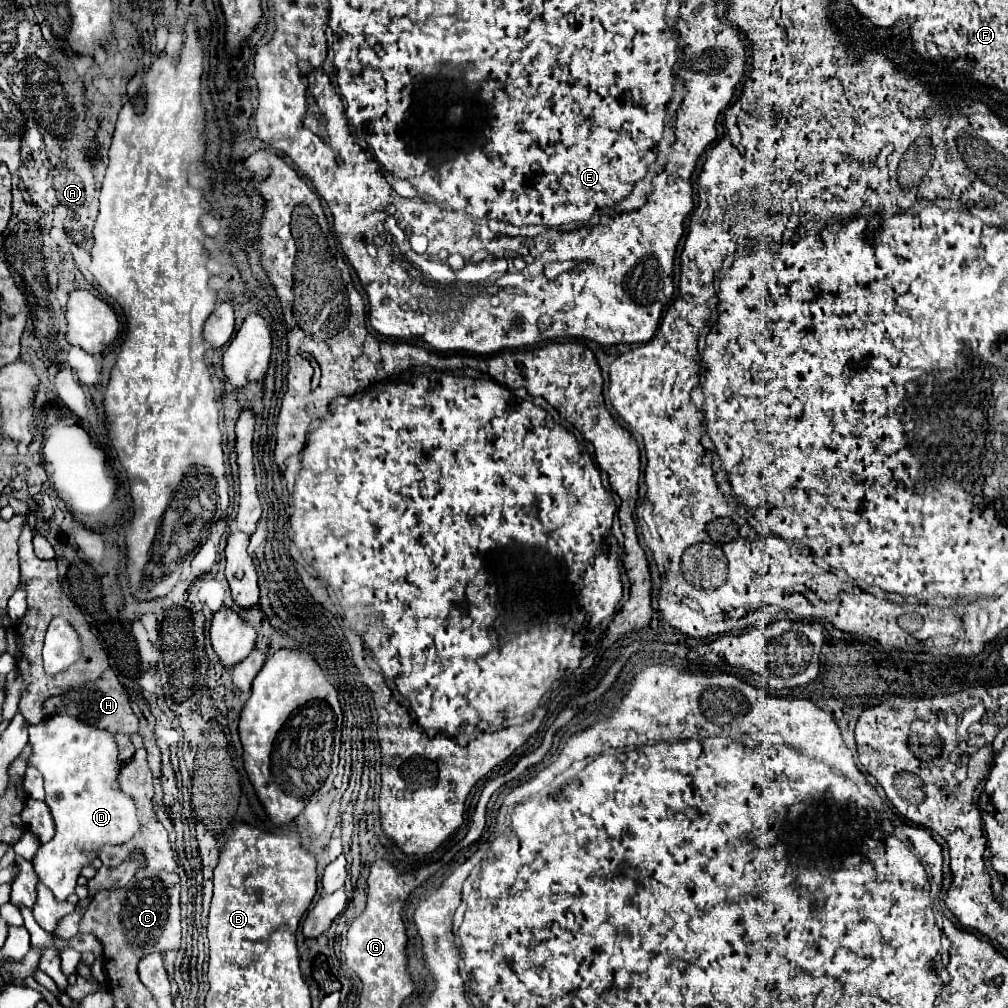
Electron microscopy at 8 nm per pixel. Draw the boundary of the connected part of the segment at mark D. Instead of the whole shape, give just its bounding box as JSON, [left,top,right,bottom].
[29,710,139,902]

